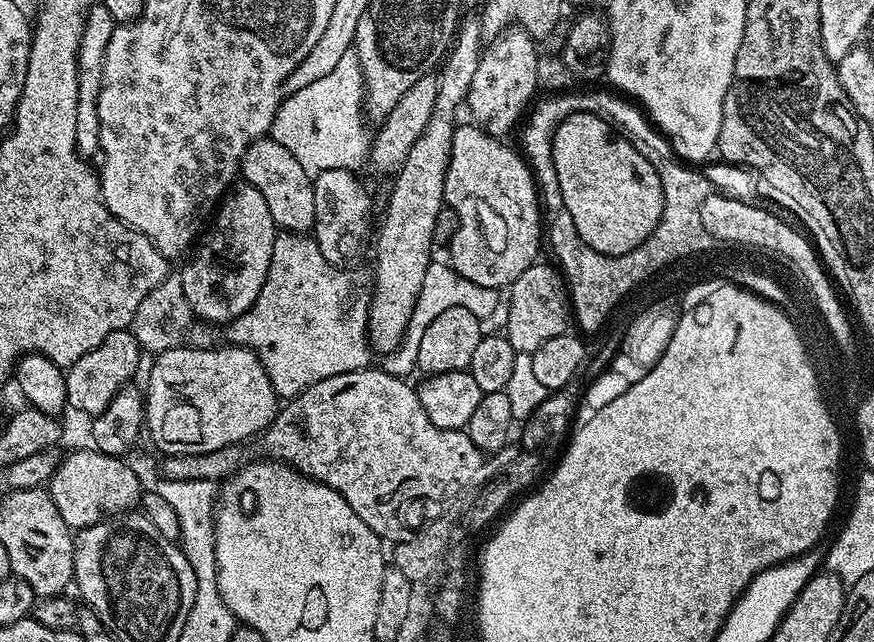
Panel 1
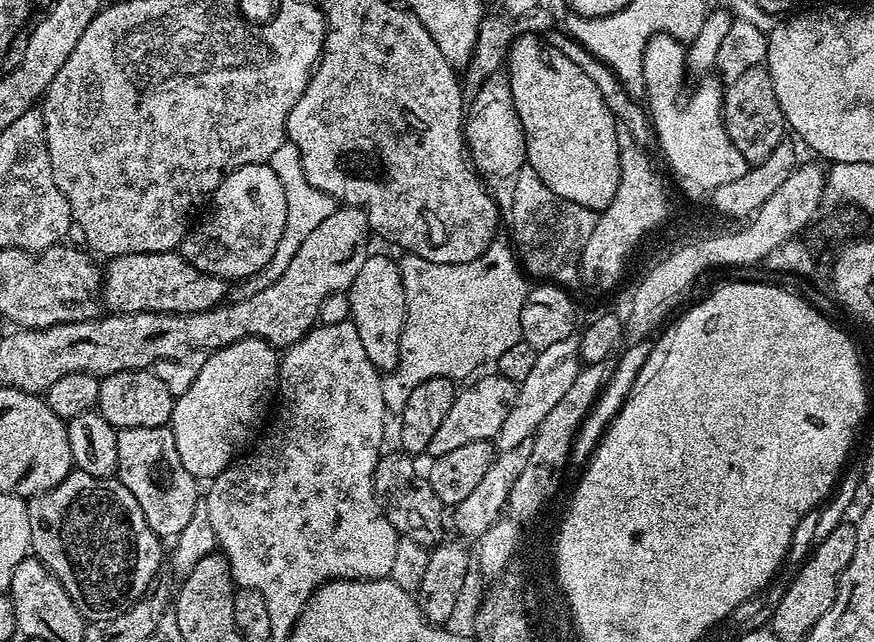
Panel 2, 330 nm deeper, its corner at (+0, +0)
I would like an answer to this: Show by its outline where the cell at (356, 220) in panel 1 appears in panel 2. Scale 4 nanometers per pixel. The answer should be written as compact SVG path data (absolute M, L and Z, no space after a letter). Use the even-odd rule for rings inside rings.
M370 254L362 262L358 275L347 290L352 325L358 330L358 339L366 349L366 358L381 370L391 370L400 361L400 343L404 323L408 317L408 289L406 276L388 256Z

